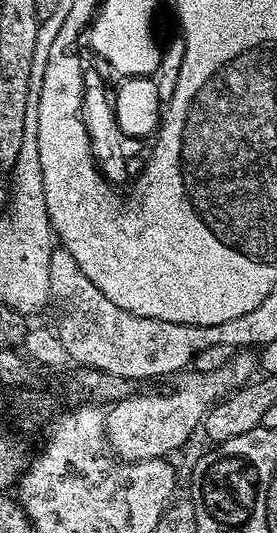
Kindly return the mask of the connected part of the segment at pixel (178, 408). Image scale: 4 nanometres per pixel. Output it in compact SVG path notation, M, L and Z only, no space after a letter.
M237 349L227 365L211 373L189 369L178 374L174 391L149 391L146 395L134 393L117 400L107 411L109 446L113 448L113 454L126 463L168 457L187 441L187 437L191 437L196 427L202 426L207 408L252 383L258 371L258 356L252 350Z

